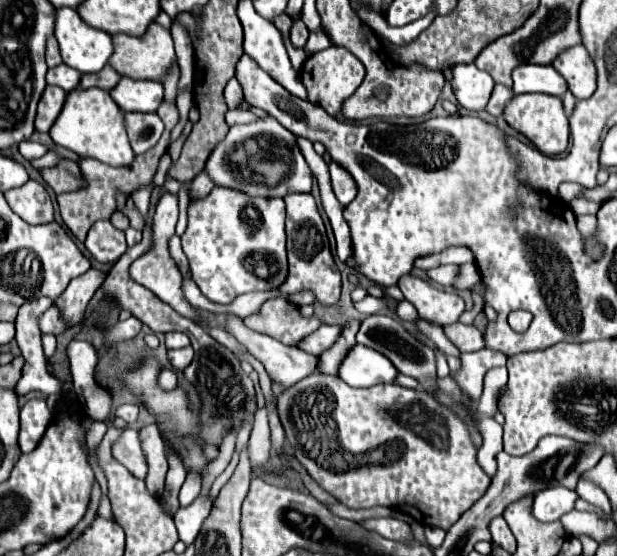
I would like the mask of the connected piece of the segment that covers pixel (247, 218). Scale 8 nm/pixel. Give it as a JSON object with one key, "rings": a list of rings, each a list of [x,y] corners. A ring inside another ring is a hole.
{"rings":[[[213,187],[203,199],[189,203],[189,225],[181,237],[183,253],[189,259],[191,277],[201,293],[213,303],[231,303],[237,295],[251,291],[269,291],[281,287],[287,279],[285,249],[285,203],[281,197],[251,197],[239,189]]]}

